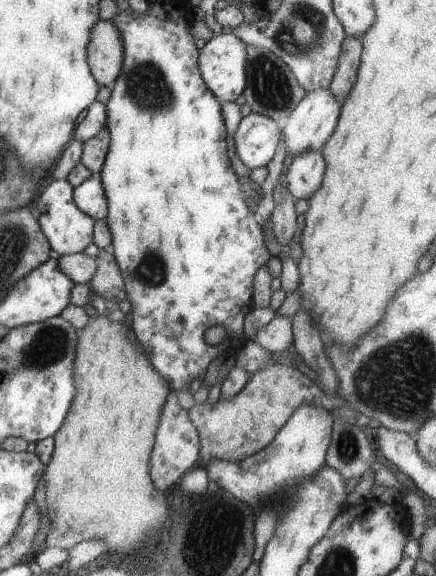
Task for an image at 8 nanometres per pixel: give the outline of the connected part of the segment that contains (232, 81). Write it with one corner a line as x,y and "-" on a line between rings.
223,30
219,36
213,36
198,50
198,70
201,79
213,97
221,104
234,102
245,87
245,44
239,41
229,30

